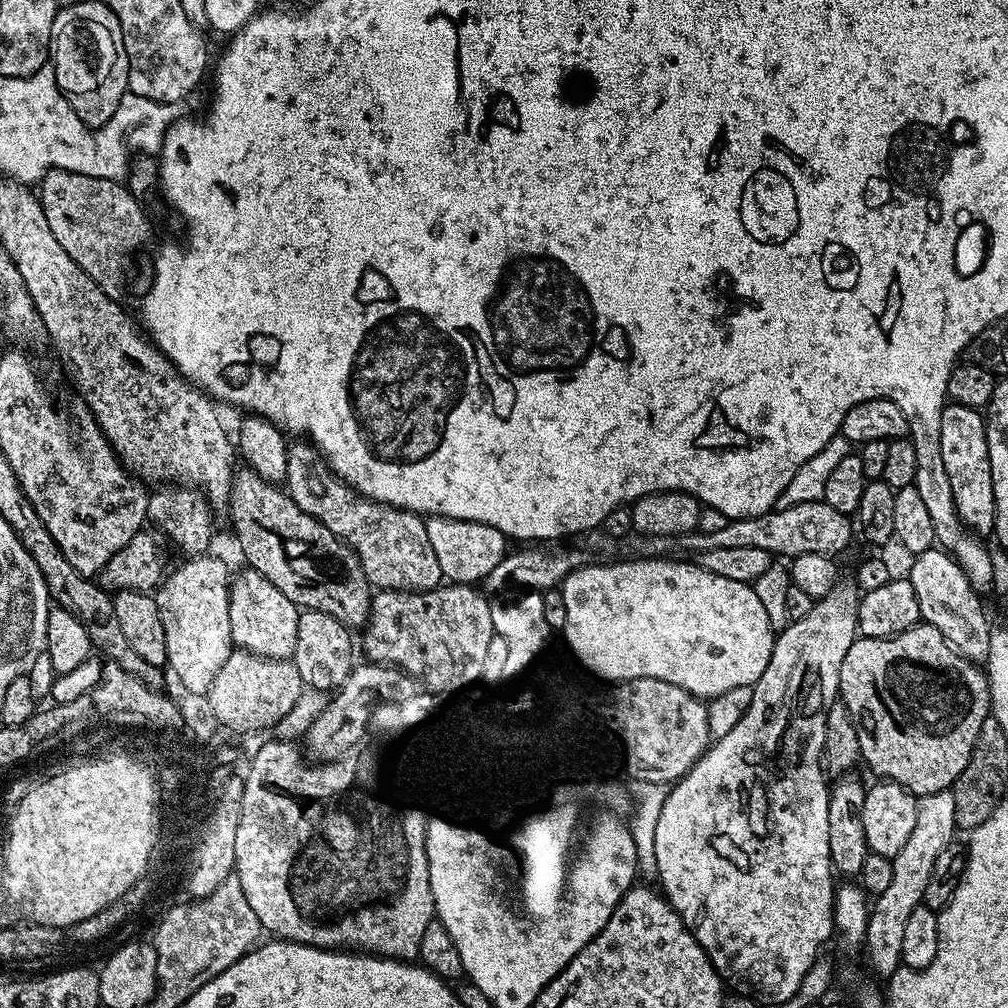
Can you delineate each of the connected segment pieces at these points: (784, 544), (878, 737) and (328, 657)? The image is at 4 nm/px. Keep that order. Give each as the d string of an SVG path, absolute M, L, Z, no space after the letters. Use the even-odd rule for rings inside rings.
M823 502L799 503L795 507L773 511L763 516L753 516L746 520L729 520L724 530L706 534L696 532L691 535L690 541L697 551L709 551L716 548L744 548L760 547L762 550L777 554L781 552L787 558L795 558L807 552L823 552L825 554L837 554L852 540L852 524L847 515L834 510L830 505Z
M917 622L912 625L911 628L906 632L902 632L899 634L893 634L891 636L860 636L856 638L856 641L851 641L848 644L848 649L846 650L846 658L842 658L842 670L840 671L840 695L839 699L842 701L843 707L848 709L848 712L852 716L853 722L855 722L857 728L860 729L860 755L862 757L863 763L866 765L869 764L870 767L873 768L874 771L877 772L877 777L883 778L885 781L891 782L893 784L899 784L901 788L904 788L906 791L911 792L913 796L919 798L922 796L929 796L930 794L934 794L935 792L946 792L951 789L952 783L959 778L962 774L962 770L966 770L966 766L970 762L970 758L972 757L972 751L976 748L976 740L980 737L980 731L982 730L982 722L984 719L990 715L990 685L988 682L987 675L983 671L980 672L975 663L969 660L967 656L960 655L959 652L956 651L955 648L952 647L951 644L948 643L947 640L944 639L944 636L940 631L938 631L935 626L927 622Z
M304 608L298 614L298 634L292 659L307 689L329 692L339 689L356 664L349 627L328 612Z

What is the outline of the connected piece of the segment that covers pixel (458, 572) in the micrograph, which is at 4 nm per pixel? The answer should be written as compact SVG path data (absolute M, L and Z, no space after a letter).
M434 516L427 521L430 546L438 557L441 577L458 584L475 585L483 581L500 563L506 549L506 537L494 526L480 524L477 520L452 520L448 516Z

